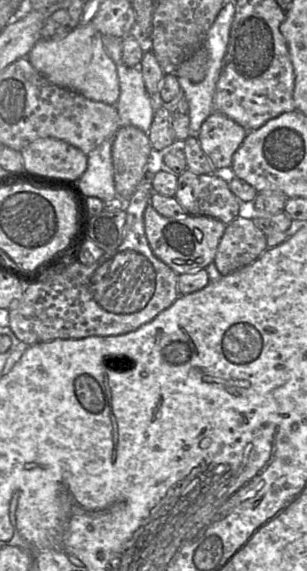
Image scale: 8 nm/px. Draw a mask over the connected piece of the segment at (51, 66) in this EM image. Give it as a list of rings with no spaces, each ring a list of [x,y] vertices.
[[[91,24],[76,27],[59,40],[40,40],[31,49],[27,60],[51,83],[75,91],[87,99],[115,105],[119,98],[116,66],[106,53],[102,35]]]

